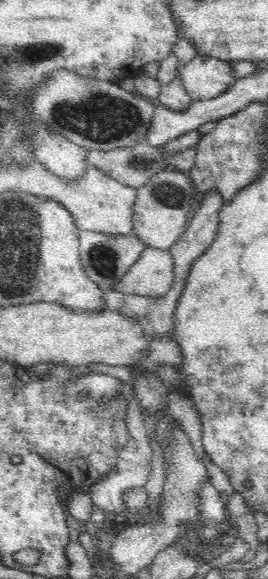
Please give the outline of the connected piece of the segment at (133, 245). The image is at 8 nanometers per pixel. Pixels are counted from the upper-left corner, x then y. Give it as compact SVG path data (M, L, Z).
M79 230L80 259L86 275L103 290L113 289L122 281L124 274L140 259L145 249L144 243L133 232L130 235L110 235L94 231Z

